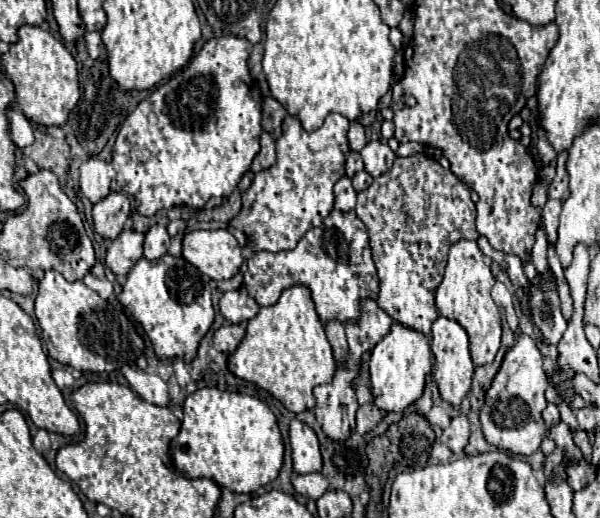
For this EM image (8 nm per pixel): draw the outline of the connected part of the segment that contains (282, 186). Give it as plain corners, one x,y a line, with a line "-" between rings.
288,114
288,118
284,118
282,136
276,140
278,162
272,168
262,170
254,176
252,186
246,192
242,192
242,210
238,212
238,216
230,220
232,228
246,234
248,238
246,248
252,254
260,250
268,250
268,252
294,250
298,240
306,234
306,230
320,226
322,220
332,212
334,208
332,188
344,176
344,162
346,162
346,156
350,154
350,144
346,136
348,126
350,126
350,120
344,118
342,114
328,114
324,126
314,132
306,132
296,116

